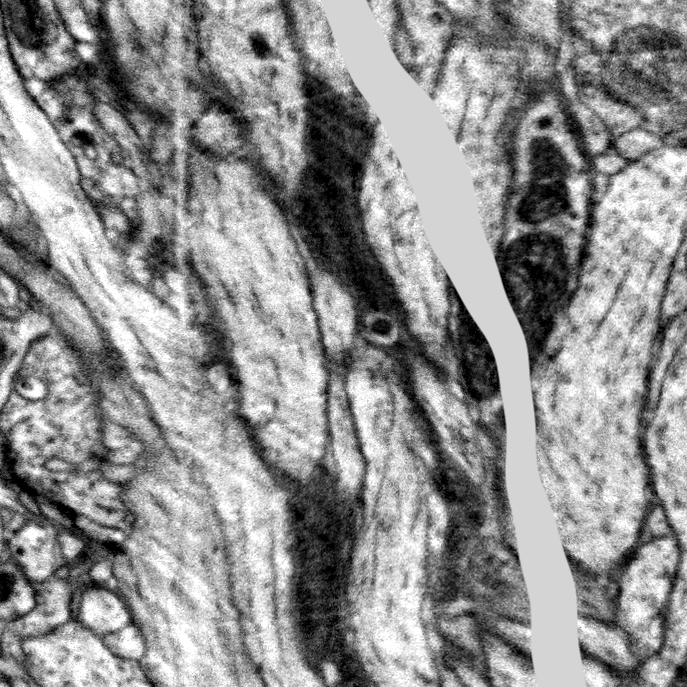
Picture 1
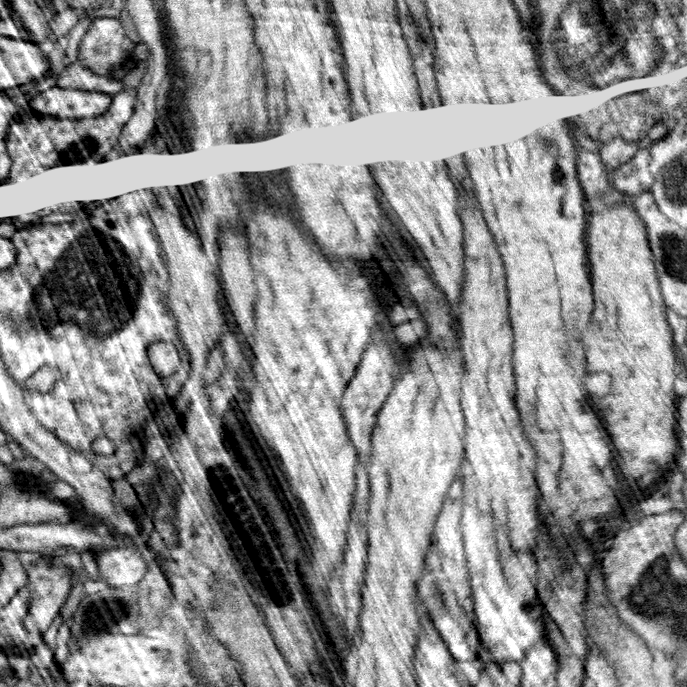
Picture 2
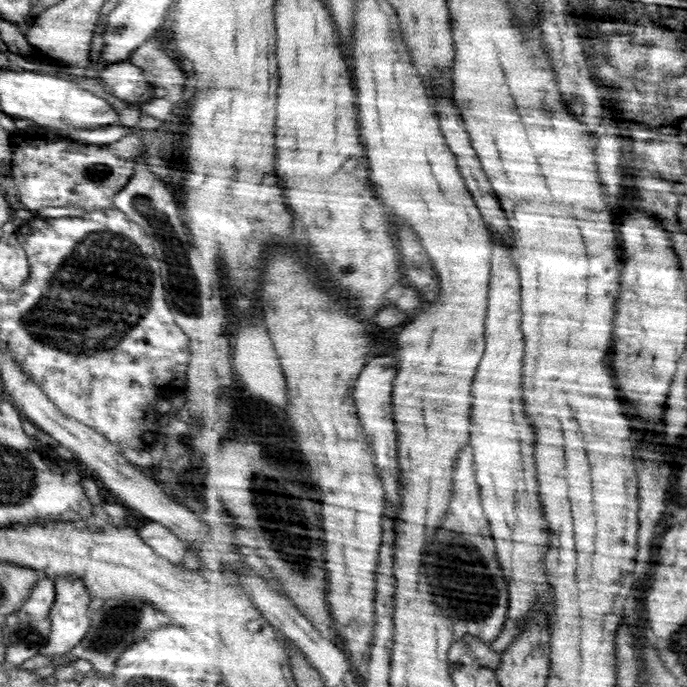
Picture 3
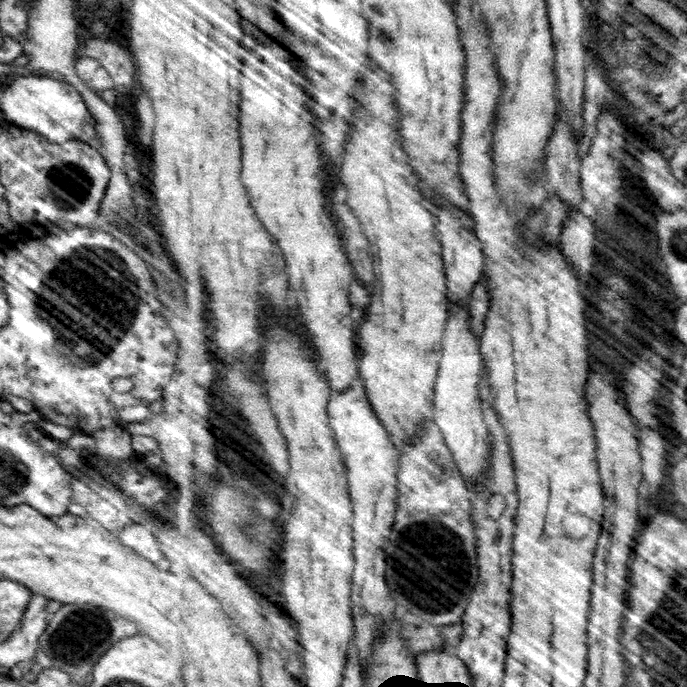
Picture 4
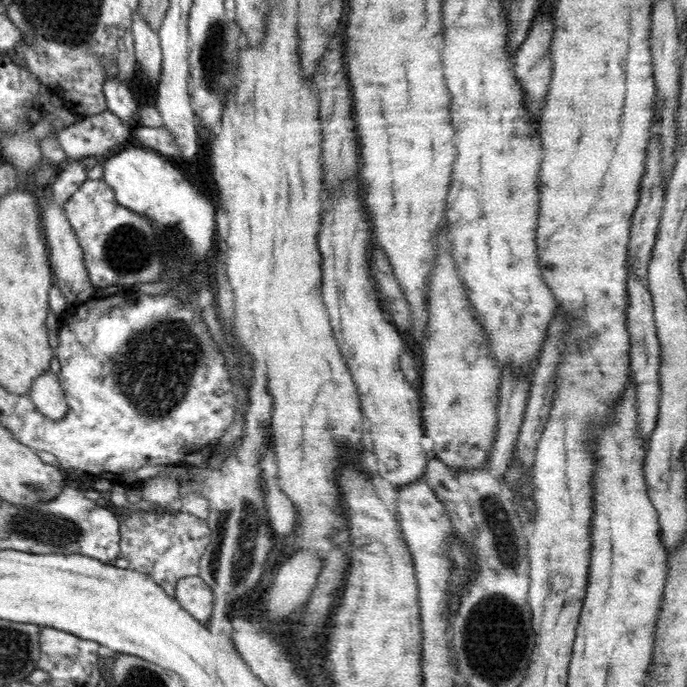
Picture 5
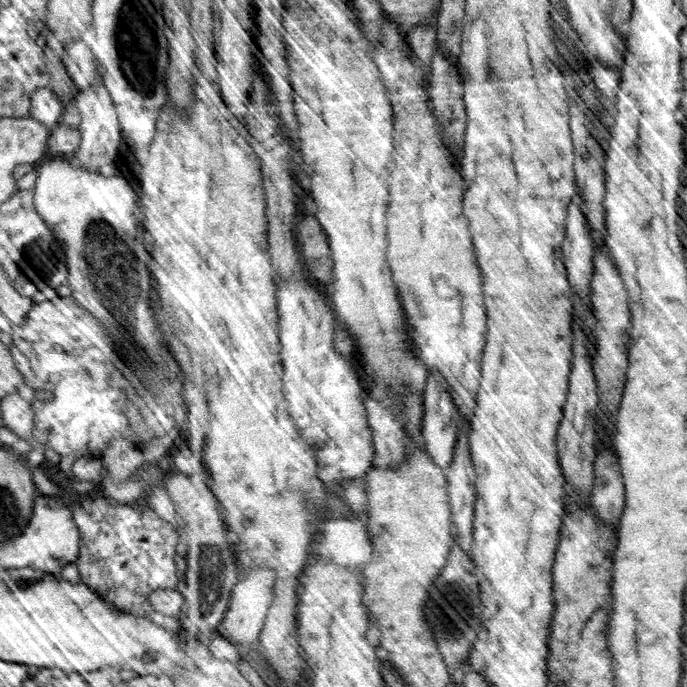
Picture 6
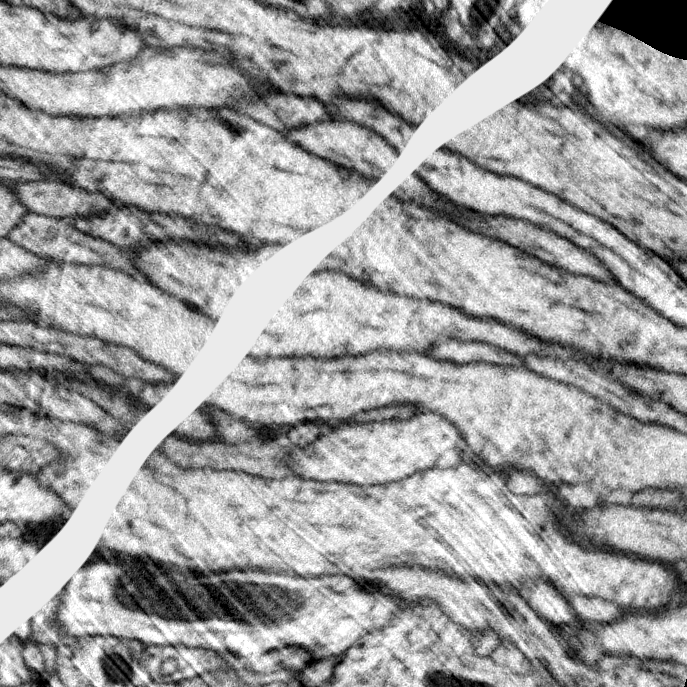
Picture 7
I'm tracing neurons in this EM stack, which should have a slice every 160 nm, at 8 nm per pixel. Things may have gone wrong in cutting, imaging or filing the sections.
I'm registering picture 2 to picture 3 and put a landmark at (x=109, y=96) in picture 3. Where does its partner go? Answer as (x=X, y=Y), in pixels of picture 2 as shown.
(x=93, y=66)

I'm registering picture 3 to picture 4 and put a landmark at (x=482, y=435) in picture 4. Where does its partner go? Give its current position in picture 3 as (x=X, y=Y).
(x=510, y=434)

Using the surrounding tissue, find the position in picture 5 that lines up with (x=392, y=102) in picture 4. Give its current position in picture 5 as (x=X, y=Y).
(x=460, y=167)

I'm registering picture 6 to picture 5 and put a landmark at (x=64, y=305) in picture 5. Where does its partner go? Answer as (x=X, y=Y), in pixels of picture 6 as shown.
(x=0, y=311)

